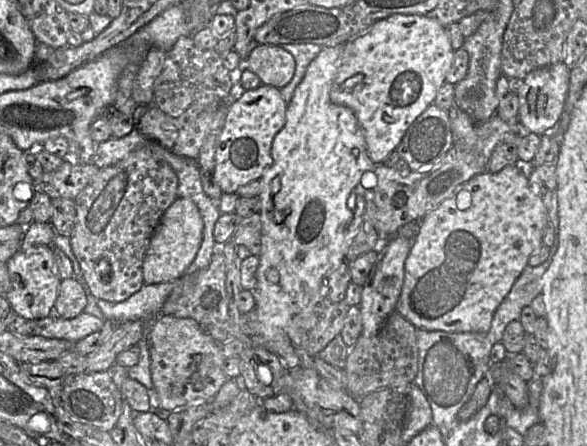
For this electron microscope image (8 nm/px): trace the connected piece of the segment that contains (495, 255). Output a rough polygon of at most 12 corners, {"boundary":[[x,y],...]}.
{"boundary":[[517,161],[419,223],[396,312],[489,331],[543,244]]}

